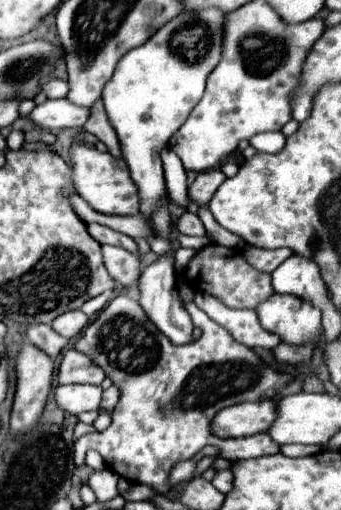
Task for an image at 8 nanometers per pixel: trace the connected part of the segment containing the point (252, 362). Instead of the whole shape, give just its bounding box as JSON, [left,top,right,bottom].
[73,294,287,494]

